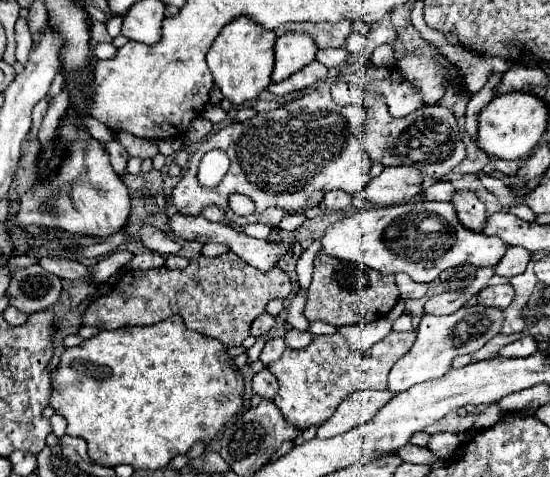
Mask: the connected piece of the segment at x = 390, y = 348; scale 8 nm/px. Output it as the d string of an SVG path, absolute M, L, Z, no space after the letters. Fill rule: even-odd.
M392 331L382 341L374 343L366 353L350 349L346 339L340 333L334 335L314 335L312 343L304 349L286 349L284 355L270 363L268 369L276 375L280 389L274 397L274 403L284 413L286 421L298 429L308 429L312 425L322 425L332 417L342 399L358 389L386 389L388 373L392 365L406 355L414 345L414 331Z

